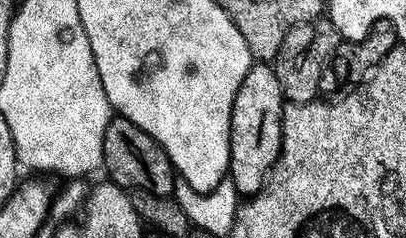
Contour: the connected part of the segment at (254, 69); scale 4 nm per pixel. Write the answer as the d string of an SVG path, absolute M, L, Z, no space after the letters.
M273 64L251 65L244 83L240 83L240 91L232 107L230 164L228 166L231 178L259 177L259 179L265 179L270 176L276 163L282 157L282 120L286 106L286 96L280 87L280 79L276 79Z

